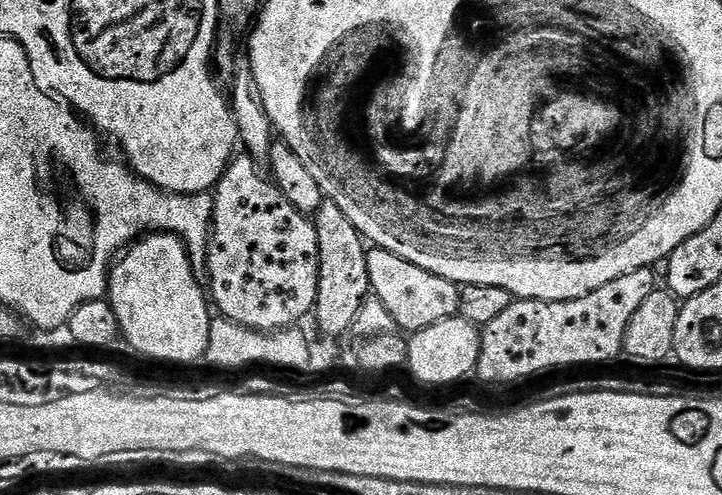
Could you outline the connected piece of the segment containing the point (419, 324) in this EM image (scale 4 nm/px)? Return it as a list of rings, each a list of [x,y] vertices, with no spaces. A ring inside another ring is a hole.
[[[372,246],[367,249],[367,253],[371,295],[382,298],[382,306],[390,310],[397,327],[405,333],[421,332],[426,326],[434,326],[434,322],[442,322],[459,313],[460,288],[454,282],[430,270],[422,270],[422,266],[414,266],[414,262],[385,248]]]

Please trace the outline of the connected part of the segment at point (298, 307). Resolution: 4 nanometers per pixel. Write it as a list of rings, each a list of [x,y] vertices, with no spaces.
[[[237,155],[224,171],[224,177],[216,183],[208,238],[207,283],[210,285],[211,303],[223,319],[253,328],[256,332],[278,332],[299,325],[299,320],[316,307],[319,286],[318,230],[313,217],[296,210],[286,194],[282,194],[282,190],[272,183],[265,169],[263,172],[260,168],[263,167],[251,156]]]

